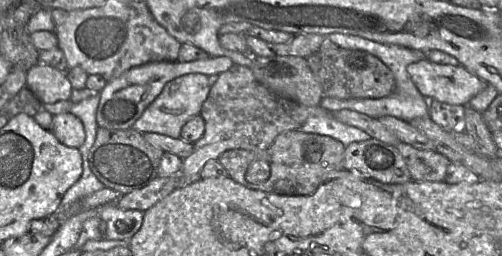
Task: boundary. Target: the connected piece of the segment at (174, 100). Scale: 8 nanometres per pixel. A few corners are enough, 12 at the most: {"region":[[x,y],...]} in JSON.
{"region":[[205,74],[169,81],[132,128],[180,138],[211,89]]}

